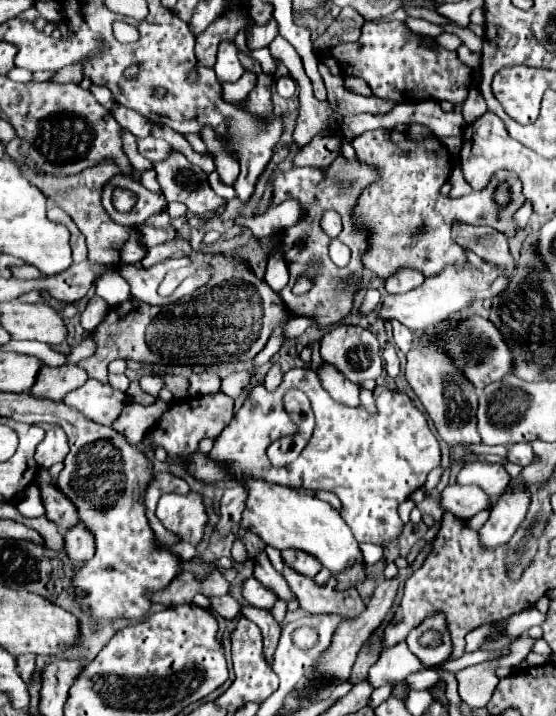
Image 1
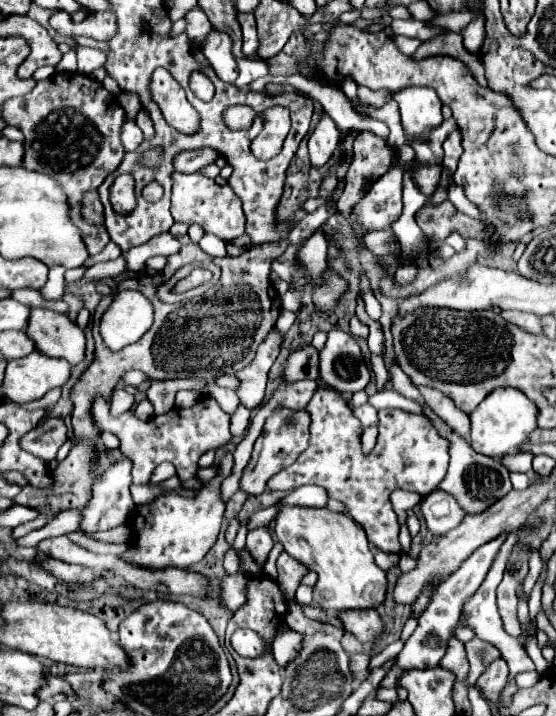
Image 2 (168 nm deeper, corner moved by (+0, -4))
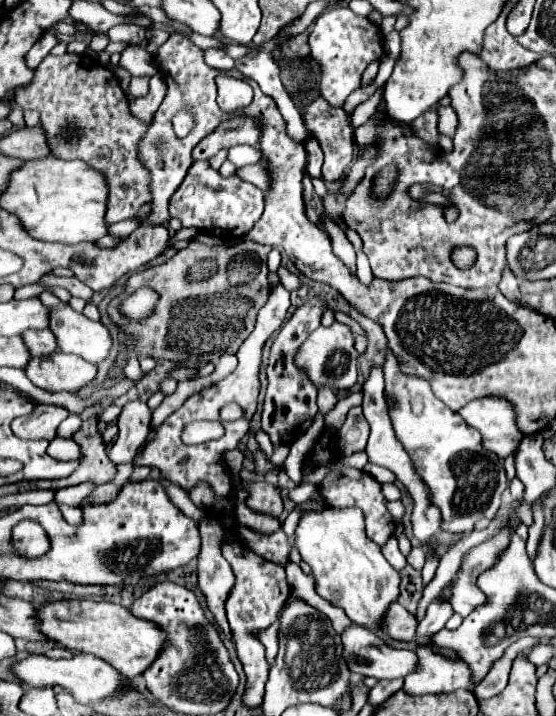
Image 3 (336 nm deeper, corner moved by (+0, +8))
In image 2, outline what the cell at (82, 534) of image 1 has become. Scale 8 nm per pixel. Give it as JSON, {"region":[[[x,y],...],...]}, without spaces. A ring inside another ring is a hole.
{"region":[[[129,460],[115,462],[105,470],[101,484],[93,486],[93,496],[81,510],[79,530],[93,534],[99,530],[111,530],[131,516],[135,504],[129,492],[131,464]]]}

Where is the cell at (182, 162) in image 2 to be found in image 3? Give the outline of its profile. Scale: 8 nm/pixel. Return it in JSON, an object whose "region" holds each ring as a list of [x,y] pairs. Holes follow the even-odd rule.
{"region":[[[233,116],[231,120],[219,124],[197,148],[193,150],[193,160],[209,160],[223,148],[233,148],[237,144],[257,146],[261,140],[261,124],[255,118]]]}

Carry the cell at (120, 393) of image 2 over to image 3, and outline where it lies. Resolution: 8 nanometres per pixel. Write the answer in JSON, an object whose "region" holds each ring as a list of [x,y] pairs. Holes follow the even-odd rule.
{"region":[[[109,406],[103,410],[103,412],[98,416],[98,429],[103,432],[109,425],[113,424],[117,416],[119,416],[119,412],[121,412],[121,408],[117,408],[117,406]]]}

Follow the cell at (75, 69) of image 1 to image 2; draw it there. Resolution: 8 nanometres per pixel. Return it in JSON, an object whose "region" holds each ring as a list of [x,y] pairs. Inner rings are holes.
{"region":[[[79,46],[77,48],[77,56],[79,56],[79,64],[77,64],[77,72],[89,76],[95,68],[101,68],[105,64],[105,52],[99,48],[91,48],[91,46]]]}

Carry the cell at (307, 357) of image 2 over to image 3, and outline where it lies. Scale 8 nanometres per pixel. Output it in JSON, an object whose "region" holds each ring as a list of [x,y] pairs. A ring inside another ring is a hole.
{"region":[[[323,296],[311,298],[307,302],[303,302],[293,316],[281,326],[277,338],[273,340],[271,346],[271,354],[269,354],[269,366],[267,366],[267,394],[265,394],[265,404],[263,404],[263,430],[269,434],[269,438],[273,440],[273,446],[279,446],[283,442],[289,440],[295,442],[313,422],[315,414],[317,414],[317,390],[313,388],[313,384],[309,384],[309,378],[305,376],[305,372],[301,372],[295,364],[293,364],[293,356],[297,352],[297,348],[307,340],[307,336],[319,328],[321,324],[321,314],[327,310],[327,300]]]}

